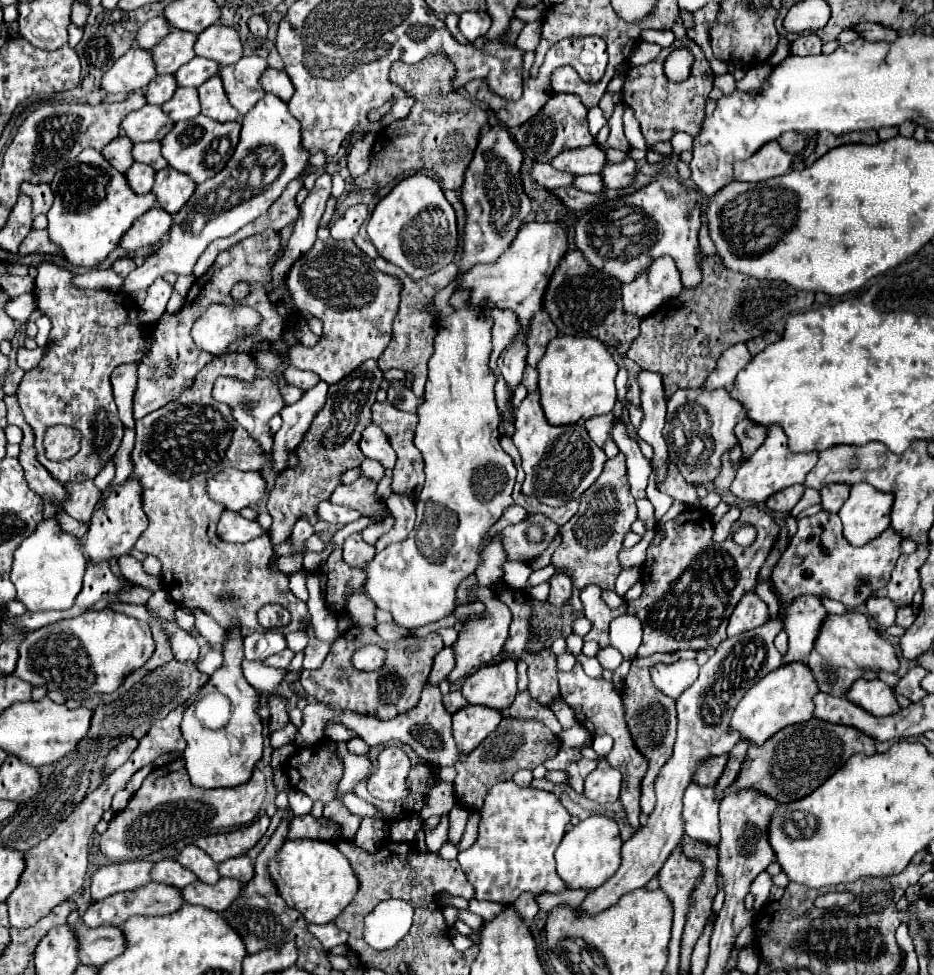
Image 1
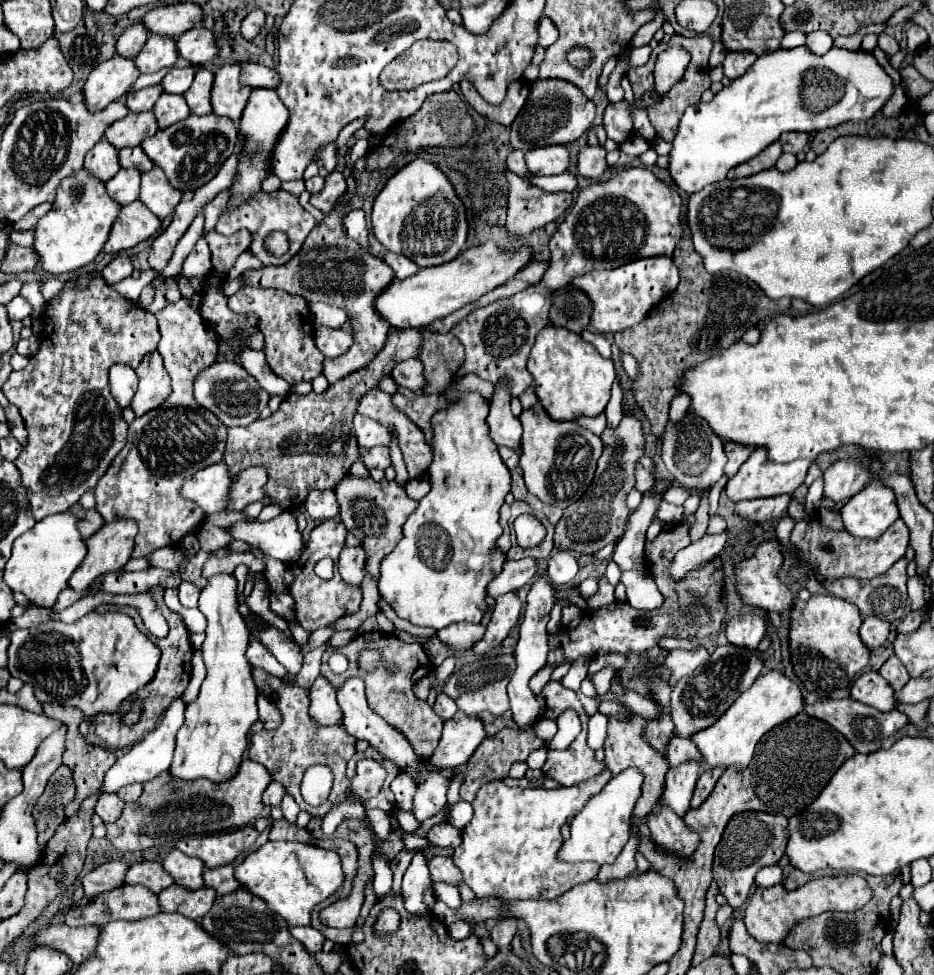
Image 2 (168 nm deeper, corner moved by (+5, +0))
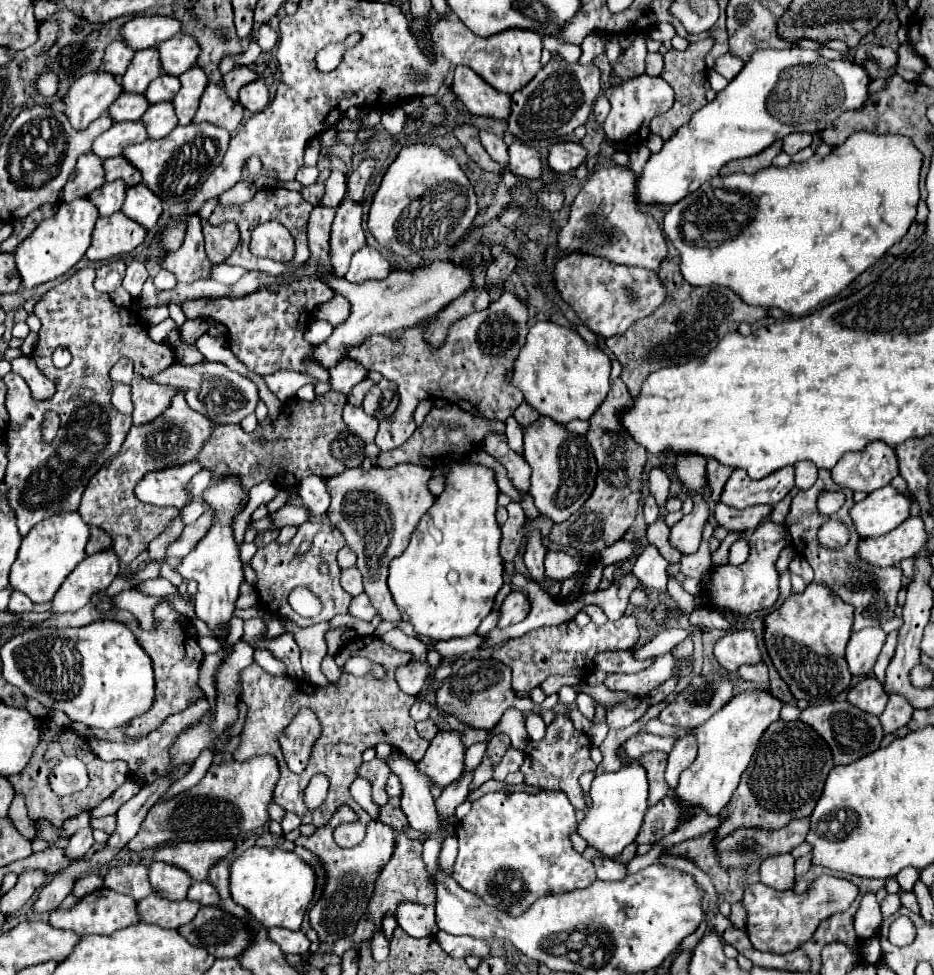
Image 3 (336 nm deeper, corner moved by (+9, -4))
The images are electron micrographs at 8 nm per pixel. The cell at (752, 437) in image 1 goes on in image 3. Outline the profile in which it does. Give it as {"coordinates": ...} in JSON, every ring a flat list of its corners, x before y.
{"coordinates":[[715,458,707,460,707,486,709,486,711,498,715,502,719,502,719,496,721,496,719,492,723,490,723,486,725,486,727,478,731,476,731,472,733,472,733,468,719,464]]}

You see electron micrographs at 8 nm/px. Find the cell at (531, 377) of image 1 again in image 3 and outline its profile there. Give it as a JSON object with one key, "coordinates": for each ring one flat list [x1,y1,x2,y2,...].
{"coordinates":[[523,402,517,410,515,410,515,420,521,424,521,428,527,428,529,424,533,424,537,418,539,418,539,414,533,410,533,408,529,408,529,404,527,402]]}

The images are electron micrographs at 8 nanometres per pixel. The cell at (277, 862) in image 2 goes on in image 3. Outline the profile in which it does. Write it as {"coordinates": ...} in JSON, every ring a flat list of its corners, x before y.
{"coordinates":[[253,846,233,860,229,888,231,898,249,910,249,914,255,916,265,928,281,926,287,930,299,930,303,914,313,898,315,874,311,866,293,852]]}

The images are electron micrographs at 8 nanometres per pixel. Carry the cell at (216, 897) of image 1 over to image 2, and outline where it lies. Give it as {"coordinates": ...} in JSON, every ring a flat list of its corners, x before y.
{"coordinates":[[173,884,159,894,159,904,163,912,179,912,187,918,197,920,211,910,215,898,217,892,207,886,203,886,201,890,187,890]]}

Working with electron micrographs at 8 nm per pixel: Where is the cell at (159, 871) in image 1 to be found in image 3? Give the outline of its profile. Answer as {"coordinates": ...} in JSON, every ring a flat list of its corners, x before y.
{"coordinates":[[141,864,113,866,113,868,109,868,109,872,105,874,103,880,109,890,127,894,127,896,135,898,137,902,147,898,149,894,153,894,153,888,147,878,147,866,141,866]]}

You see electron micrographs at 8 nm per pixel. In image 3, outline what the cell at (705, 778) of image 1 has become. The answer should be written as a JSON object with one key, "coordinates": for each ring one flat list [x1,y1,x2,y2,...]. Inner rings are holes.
{"coordinates":[[647,732,633,734,619,748,619,760,621,760,621,764,627,764,627,760,637,762,643,754,653,752,653,750,669,752,673,748,673,744,675,744,673,738,663,738,663,736,655,736,655,734,647,734],[623,754,625,754,625,758,623,758]]}

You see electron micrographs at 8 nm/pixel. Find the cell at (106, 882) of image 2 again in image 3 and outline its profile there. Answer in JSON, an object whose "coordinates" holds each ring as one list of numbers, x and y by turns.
{"coordinates":[[87,874,87,876,79,878,79,880,73,884,71,894,73,894,75,898,83,898,83,896,95,892,95,890,101,888,101,886,103,886,103,876,99,876,99,874]]}

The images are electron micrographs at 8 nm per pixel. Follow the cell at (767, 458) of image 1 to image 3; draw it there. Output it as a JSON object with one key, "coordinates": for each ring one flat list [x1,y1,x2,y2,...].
{"coordinates":[[785,466,761,480,751,480,745,470,735,470,723,492,721,502,733,508,747,508,755,504,777,504,795,486,793,466]]}

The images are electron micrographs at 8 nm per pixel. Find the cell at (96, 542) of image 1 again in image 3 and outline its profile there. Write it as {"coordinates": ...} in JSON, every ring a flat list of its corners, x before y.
{"coordinates":[[113,550,87,556,57,590,57,596,51,602,51,612,63,614,83,608,91,602,93,594,107,590,117,576,119,558]]}

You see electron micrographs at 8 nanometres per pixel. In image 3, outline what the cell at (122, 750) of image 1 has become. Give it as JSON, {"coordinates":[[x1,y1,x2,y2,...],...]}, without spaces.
{"coordinates":[[161,600,155,606,155,610,153,610,153,616,155,616,153,632,143,630,139,626,137,618,131,612,127,612,127,610,113,608,105,616,127,624,127,628,135,634,139,646,149,654,149,658,153,662,153,670,155,670,155,682,157,682,155,704,153,704,153,708,149,712,145,712,145,714,137,716,135,720,131,720,129,728,125,730,125,734,129,738,147,736,149,732,153,732,153,728,159,728,169,716,173,716,177,712,183,712,189,704,205,698,205,692,197,684,197,680,199,680,199,666,201,666,201,660,203,660,205,654,201,652,201,648,197,644,197,632,193,628,193,622,187,616,175,612,173,606,167,600]]}

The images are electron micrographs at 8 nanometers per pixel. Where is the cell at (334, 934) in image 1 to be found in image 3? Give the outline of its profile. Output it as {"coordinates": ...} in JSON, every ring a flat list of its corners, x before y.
{"coordinates":[[269,928,269,940,273,940,275,944,281,946,281,950,285,954,303,954,309,950,309,938,299,930,299,932,291,932,287,928]]}

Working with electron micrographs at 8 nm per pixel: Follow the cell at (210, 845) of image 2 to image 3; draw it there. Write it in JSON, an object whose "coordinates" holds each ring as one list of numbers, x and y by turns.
{"coordinates":[[197,840,165,844,153,854,153,860,169,862,185,870,191,880,207,880,209,868,217,860,225,858,233,850,233,846,233,840]]}

